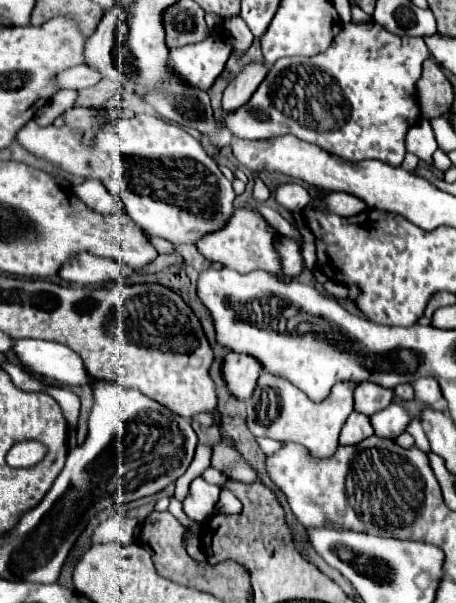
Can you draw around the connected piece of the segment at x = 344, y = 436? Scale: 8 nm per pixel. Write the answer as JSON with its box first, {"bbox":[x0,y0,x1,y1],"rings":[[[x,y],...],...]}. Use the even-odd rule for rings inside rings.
{"bbox":[339,412,373,446],"rings":[[[351,412],[349,418],[343,424],[343,430],[339,434],[339,446],[357,444],[373,434],[373,428],[369,424],[369,416],[363,416],[359,412]]]}

